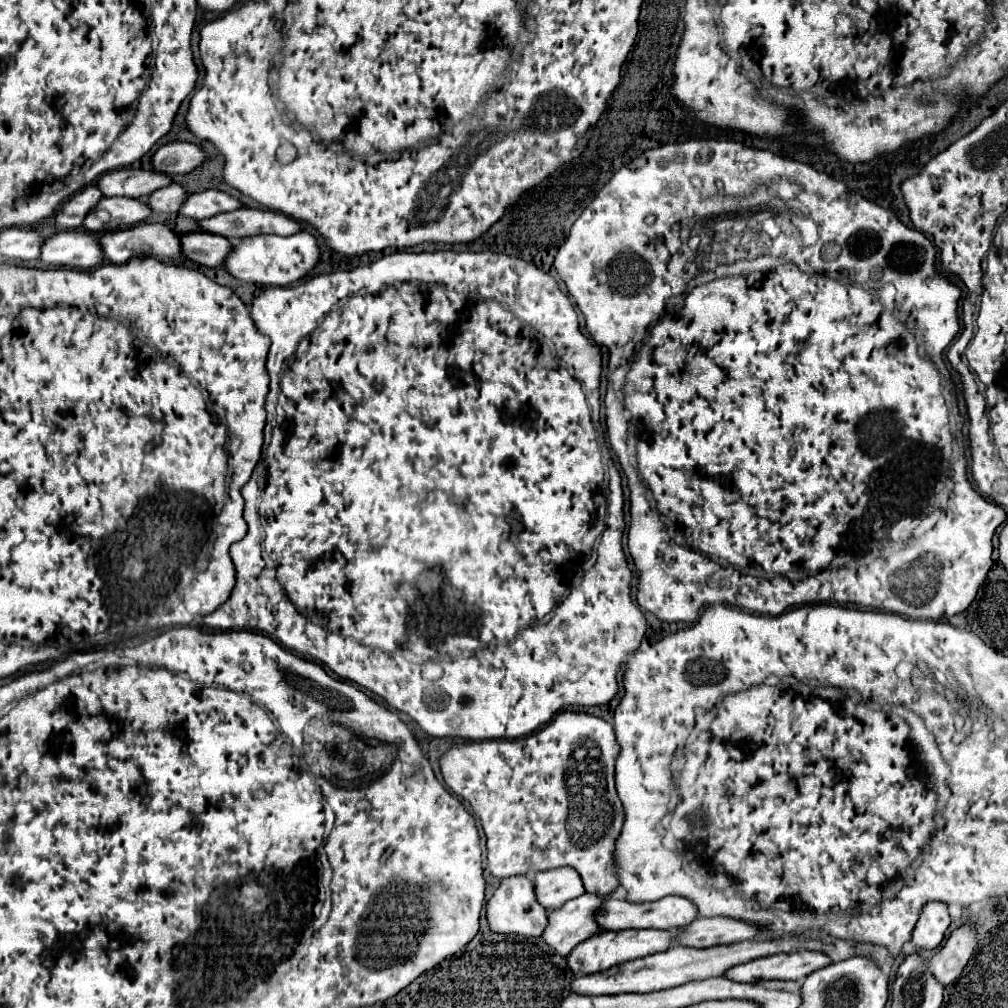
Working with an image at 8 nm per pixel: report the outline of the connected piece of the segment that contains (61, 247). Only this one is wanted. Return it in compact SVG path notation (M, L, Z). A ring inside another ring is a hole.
M70 230L48 238L44 248L40 248L40 260L44 264L90 270L96 268L104 256L98 244L98 236L86 230Z

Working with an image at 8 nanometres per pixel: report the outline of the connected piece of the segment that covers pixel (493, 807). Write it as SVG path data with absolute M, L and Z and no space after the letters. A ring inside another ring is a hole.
M560 712L544 730L538 730L536 734L532 736L526 736L526 738L518 738L518 740L482 740L482 742L462 742L462 744L452 744L448 748L446 754L442 754L440 758L440 772L442 772L442 778L446 782L446 786L460 798L468 800L474 814L482 820L482 828L484 828L484 834L486 834L486 848L488 848L488 870L494 878L498 880L504 880L504 878L510 878L510 876L522 876L522 874L528 874L528 870L550 870L550 868L560 868L560 866L570 866L574 868L582 882L584 882L584 888L586 892L590 894L598 894L598 896L610 896L614 894L614 890L618 888L618 882L616 882L616 868L612 868L612 848L614 848L614 842L616 842L616 836L620 834L622 830L622 824L624 824L624 808L622 808L622 802L616 794L616 788L614 788L614 756L618 754L618 746L616 746L616 740L614 740L614 728L598 718L598 716L590 716L590 714L584 714L584 712ZM588 740L594 740L594 742L600 742L600 750L596 750L596 756L586 756L584 762L578 762L574 760L572 752L576 750L576 746L588 742Z

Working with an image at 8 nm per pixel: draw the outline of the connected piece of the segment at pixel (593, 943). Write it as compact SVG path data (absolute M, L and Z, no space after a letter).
M624 930L624 932L600 932L584 942L580 942L566 958L568 968L576 974L596 974L602 972L606 968L612 968L616 964L622 964L624 960L636 960L636 958L644 958L656 952L664 952L674 944L674 936L676 932L664 932L664 930Z

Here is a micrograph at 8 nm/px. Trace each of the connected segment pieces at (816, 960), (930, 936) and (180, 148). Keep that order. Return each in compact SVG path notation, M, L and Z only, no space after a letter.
M822 952L804 954L772 954L760 960L736 964L724 972L732 982L758 982L758 980L804 980L810 972L830 964L830 958Z
M928 902L912 932L912 944L920 950L934 950L950 926L948 906L940 902Z
M170 142L160 146L150 158L150 162L152 162L152 168L160 174L168 174L168 176L188 174L204 162L204 152L196 144Z

